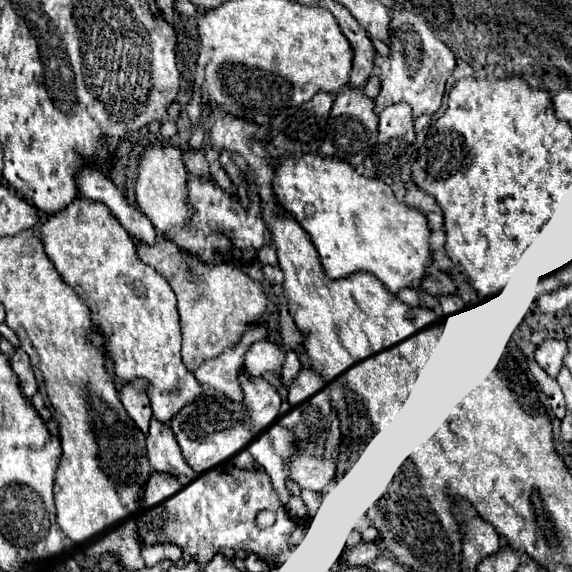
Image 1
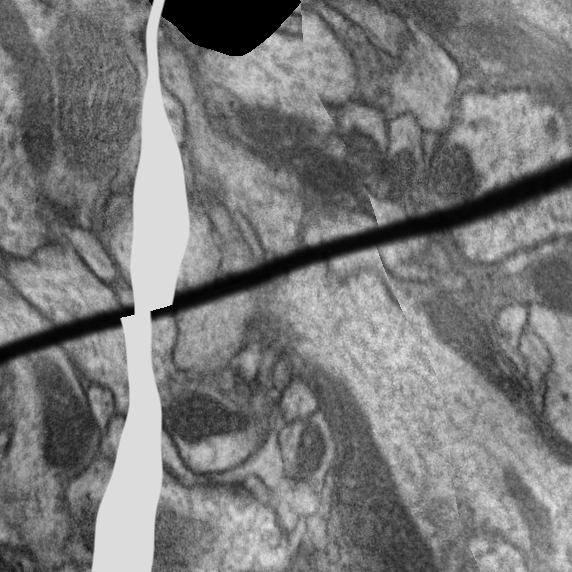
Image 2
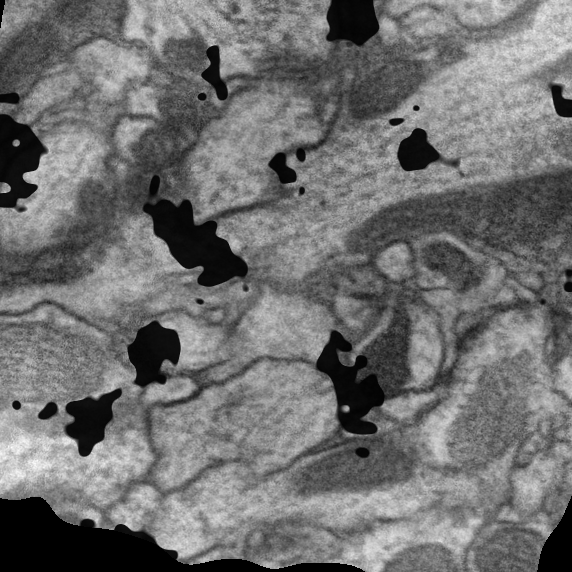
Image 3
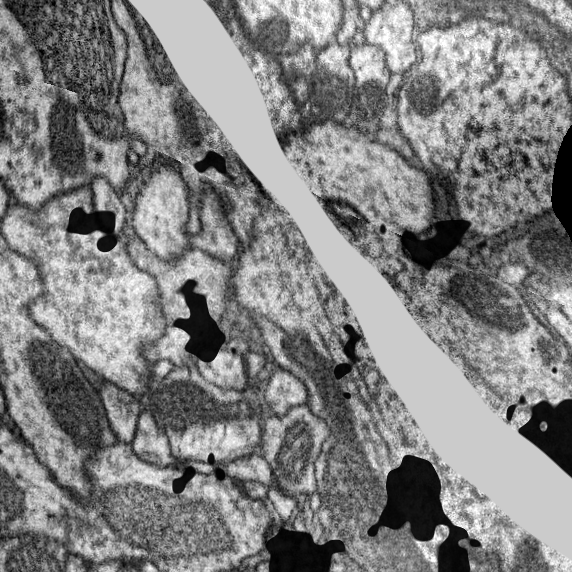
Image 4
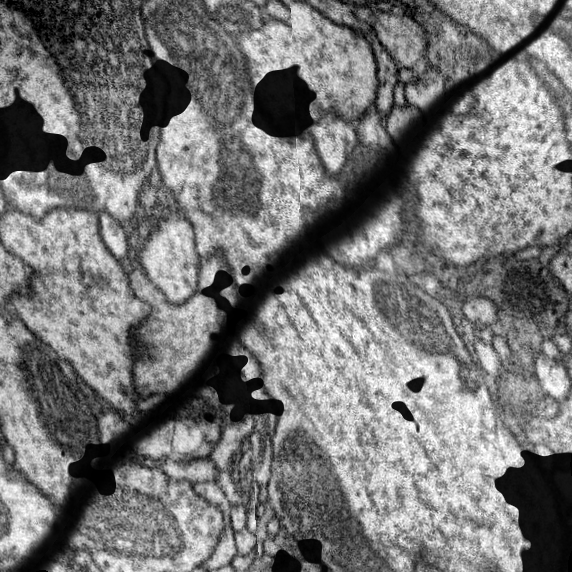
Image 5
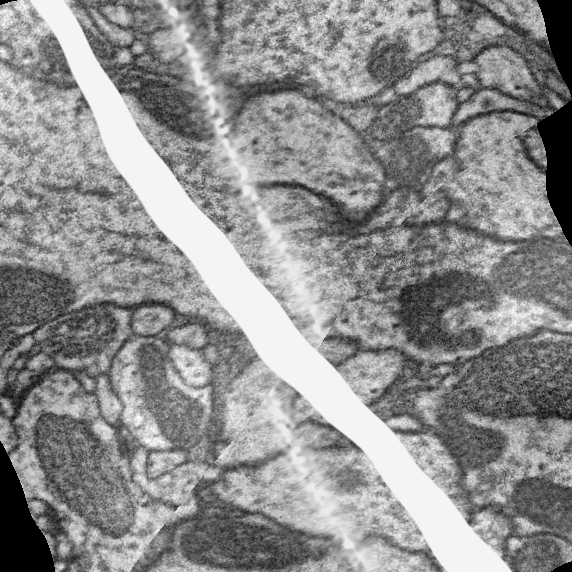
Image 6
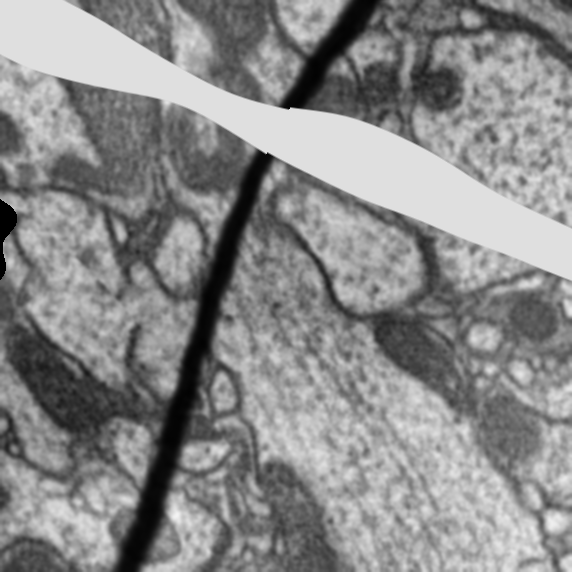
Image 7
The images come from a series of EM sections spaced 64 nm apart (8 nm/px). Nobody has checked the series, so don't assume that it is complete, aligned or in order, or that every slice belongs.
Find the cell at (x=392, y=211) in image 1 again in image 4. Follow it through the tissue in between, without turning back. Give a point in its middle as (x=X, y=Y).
(x=326, y=163)

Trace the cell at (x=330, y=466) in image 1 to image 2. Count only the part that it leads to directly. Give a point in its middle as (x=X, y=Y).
(x=303, y=498)

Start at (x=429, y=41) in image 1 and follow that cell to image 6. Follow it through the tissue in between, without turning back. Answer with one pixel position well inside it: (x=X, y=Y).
(x=440, y=68)

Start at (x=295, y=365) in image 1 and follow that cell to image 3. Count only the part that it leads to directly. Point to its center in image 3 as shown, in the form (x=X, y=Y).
(x=363, y=276)

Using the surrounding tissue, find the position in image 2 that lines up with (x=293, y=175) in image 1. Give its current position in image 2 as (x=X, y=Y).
(x=316, y=227)

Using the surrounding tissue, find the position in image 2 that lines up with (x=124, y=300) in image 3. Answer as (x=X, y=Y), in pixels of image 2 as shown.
(x=218, y=190)

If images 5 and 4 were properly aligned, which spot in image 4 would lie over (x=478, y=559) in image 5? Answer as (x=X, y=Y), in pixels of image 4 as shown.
(x=517, y=561)

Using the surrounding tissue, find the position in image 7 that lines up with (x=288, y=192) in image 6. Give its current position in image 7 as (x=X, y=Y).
(x=316, y=274)

